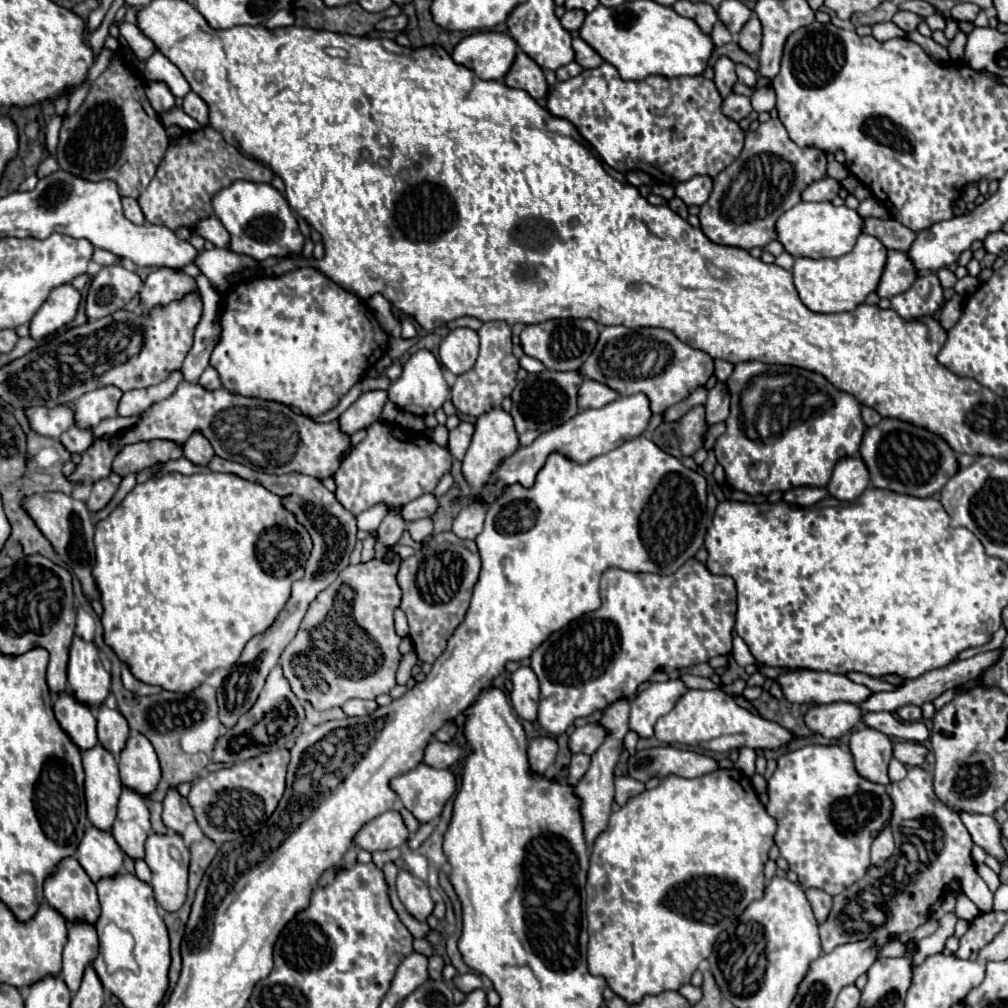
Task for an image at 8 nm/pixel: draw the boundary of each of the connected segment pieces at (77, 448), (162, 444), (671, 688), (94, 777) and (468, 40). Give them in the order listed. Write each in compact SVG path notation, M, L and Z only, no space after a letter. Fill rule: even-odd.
M71 427L69 431L65 431L61 437L61 443L67 447L67 451L71 453L85 453L89 449L91 443L95 443L95 435L91 429L79 429L79 427Z
M137 441L135 445L125 445L121 449L121 453L115 457L113 461L113 471L119 475L127 475L127 473L139 473L155 463L167 463L171 459L179 459L183 455L183 445L175 445L175 441Z
M669 679L663 683L651 683L639 693L631 703L631 721L629 727L639 733L639 737L653 737L653 725L661 715L667 715L677 699L687 693L687 687L681 679Z
M95 745L83 751L85 769L85 801L87 815L95 827L111 829L117 813L117 801L121 795L121 779L117 761L103 745Z
M499 31L475 33L461 39L453 49L453 61L473 69L481 79L503 81L513 65L517 43Z

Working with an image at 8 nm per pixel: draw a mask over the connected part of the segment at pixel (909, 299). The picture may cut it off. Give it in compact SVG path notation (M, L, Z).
M937 273L919 275L911 289L891 299L891 307L905 319L931 317L943 305L943 287Z

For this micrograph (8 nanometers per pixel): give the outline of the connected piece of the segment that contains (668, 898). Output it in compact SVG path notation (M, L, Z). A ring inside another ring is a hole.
M717 769L713 773L707 773L695 779L669 775L661 779L659 787L647 789L641 795L629 799L627 805L623 805L617 813L611 813L609 829L597 837L591 849L591 867L589 867L589 877L587 877L587 921L589 921L587 969L589 973L605 977L613 993L623 997L629 1005L635 1001L641 1001L645 995L679 989L681 985L689 983L697 965L711 955L711 949L719 933L731 927L753 899L763 897L763 889L765 889L763 867L769 859L769 849L773 847L775 829L777 829L777 821L761 805L749 777L745 777L743 773L731 773L729 769Z

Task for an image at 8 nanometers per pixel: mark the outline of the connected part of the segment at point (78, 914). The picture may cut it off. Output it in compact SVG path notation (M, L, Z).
M65 857L63 861L59 861L55 871L45 879L45 899L69 923L95 923L99 917L95 883L91 881L91 877L87 877L85 869L75 857Z

